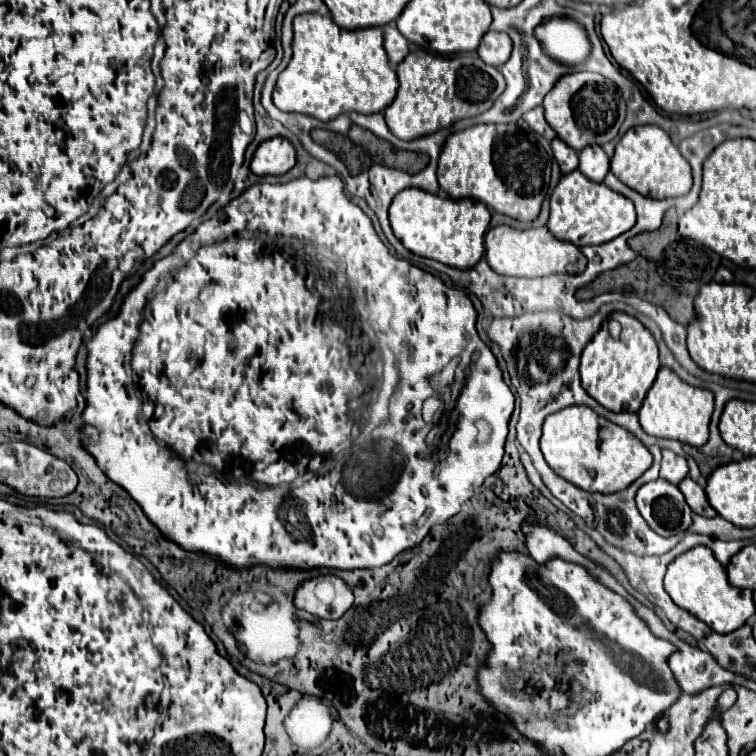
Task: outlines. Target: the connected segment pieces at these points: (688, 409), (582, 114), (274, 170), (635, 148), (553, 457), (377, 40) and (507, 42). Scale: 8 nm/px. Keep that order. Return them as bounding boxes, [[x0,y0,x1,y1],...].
[[639,368,713,448],[543,72,627,152],[251,138,295,176],[611,126,693,198],[541,406,651,494],[273,14,399,122],[477,30,513,66]]

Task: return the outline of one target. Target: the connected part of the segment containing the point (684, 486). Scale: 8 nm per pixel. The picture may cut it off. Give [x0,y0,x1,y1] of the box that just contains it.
[679,476,717,518]

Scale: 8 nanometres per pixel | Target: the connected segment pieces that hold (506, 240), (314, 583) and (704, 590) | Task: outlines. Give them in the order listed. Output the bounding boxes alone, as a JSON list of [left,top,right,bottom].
[[485,226,587,278],[295,574,351,618],[665,546,755,634]]

